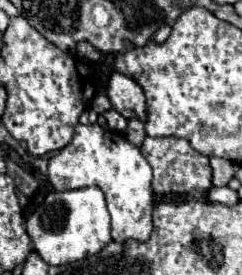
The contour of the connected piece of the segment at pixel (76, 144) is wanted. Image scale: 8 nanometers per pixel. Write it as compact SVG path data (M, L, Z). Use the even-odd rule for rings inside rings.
M77 124L73 140L49 158L47 178L55 190L77 190L87 186L99 186L105 194L111 214L111 236L115 242L123 240L147 240L151 236L151 166L143 160L139 148L135 148L123 134L101 128L99 124Z

